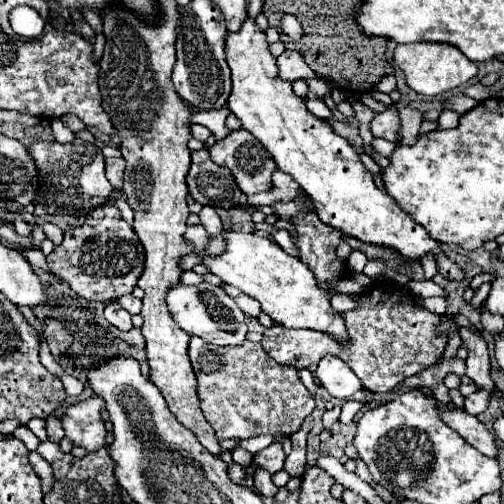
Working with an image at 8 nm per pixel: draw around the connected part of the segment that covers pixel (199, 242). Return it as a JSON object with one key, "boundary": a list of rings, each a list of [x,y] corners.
{"boundary":[[[189,225],[185,237],[195,245],[195,251],[201,251],[207,245],[207,231],[203,225]]]}

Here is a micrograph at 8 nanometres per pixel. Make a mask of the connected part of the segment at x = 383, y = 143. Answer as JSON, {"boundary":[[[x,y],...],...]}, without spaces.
{"boundary":[[[374,138],[372,146],[376,152],[380,153],[384,157],[389,157],[395,150],[397,143],[393,143],[385,139]]]}

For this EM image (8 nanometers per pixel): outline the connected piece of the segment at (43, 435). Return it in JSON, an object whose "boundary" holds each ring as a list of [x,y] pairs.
{"boundary":[[[35,418],[31,419],[27,426],[35,436],[39,439],[39,441],[43,442],[47,440],[47,432],[46,432],[46,422],[43,419]]]}

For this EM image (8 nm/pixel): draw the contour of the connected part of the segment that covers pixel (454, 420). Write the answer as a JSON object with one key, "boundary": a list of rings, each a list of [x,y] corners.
{"boundary":[[[437,405],[437,411],[441,415],[441,421],[453,427],[453,431],[457,431],[469,445],[479,449],[483,455],[497,457],[495,437],[491,431],[485,429],[481,421],[473,419],[473,415],[465,415],[465,411],[459,411],[459,409],[441,409]]]}

